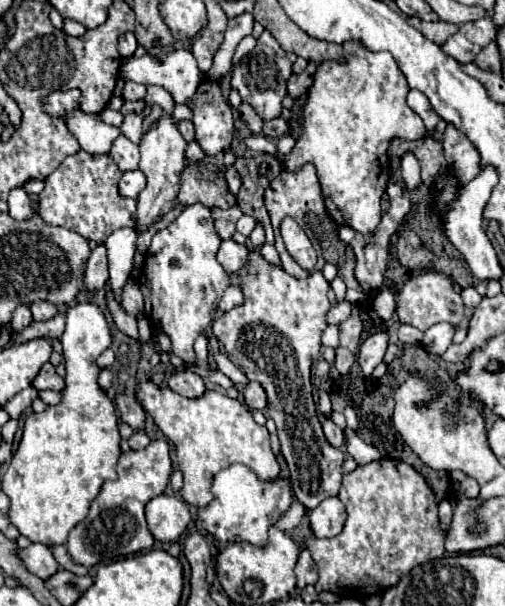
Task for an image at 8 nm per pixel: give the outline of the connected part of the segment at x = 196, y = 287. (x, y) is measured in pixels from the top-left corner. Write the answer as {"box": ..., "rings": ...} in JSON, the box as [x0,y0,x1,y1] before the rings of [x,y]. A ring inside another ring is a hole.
{"box":[140,204,228,372],"rings":[[[192,204],[186,206],[186,210],[164,230],[158,230],[152,238],[152,244],[146,252],[148,262],[144,264],[142,276],[140,276],[140,288],[146,296],[146,300],[150,300],[150,320],[156,328],[160,328],[162,332],[166,332],[172,340],[172,354],[182,358],[184,362],[192,362],[196,364],[200,370],[212,372],[210,362],[208,360],[198,360],[198,356],[194,354],[194,340],[204,332],[204,328],[208,324],[212,324],[216,308],[218,308],[218,300],[222,298],[224,290],[228,288],[228,274],[224,272],[224,268],[218,264],[216,260],[216,252],[220,248],[220,236],[214,230],[214,222],[210,216],[210,208],[202,206],[202,204]]]}

